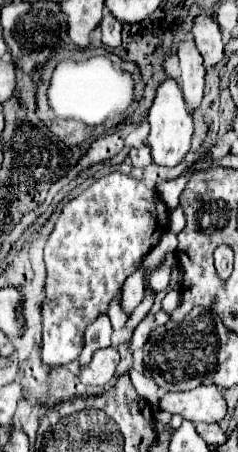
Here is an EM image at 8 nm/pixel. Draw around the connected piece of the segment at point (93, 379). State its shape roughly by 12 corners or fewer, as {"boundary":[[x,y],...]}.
{"boundary":[[115,346],[93,354],[79,380],[105,388],[115,378],[119,352]]}

